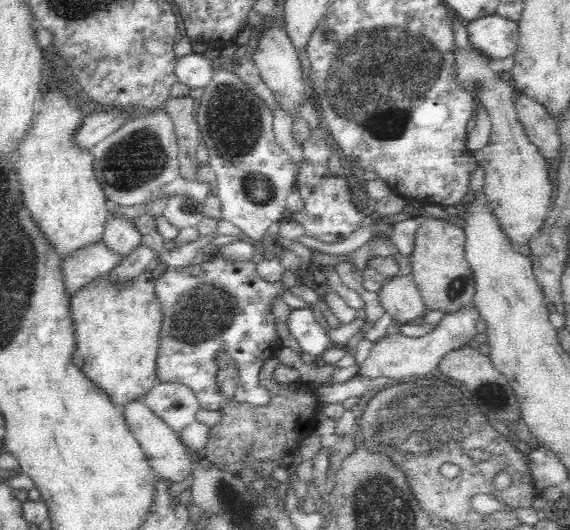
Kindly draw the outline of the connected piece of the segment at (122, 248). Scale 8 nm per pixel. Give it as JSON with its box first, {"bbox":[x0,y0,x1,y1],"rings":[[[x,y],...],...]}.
{"bbox":[102,213,142,255],"rings":[[[110,213],[105,219],[102,242],[111,251],[121,255],[129,255],[135,247],[141,245],[142,233],[135,227],[134,221],[124,213]]]}

